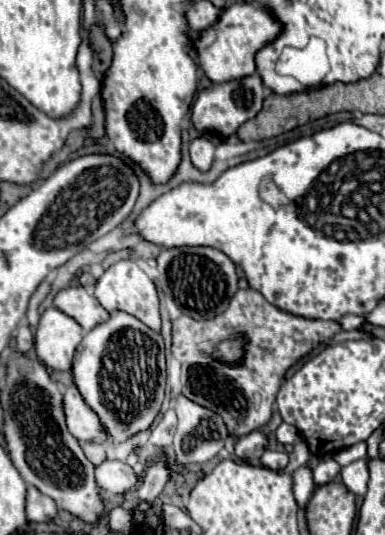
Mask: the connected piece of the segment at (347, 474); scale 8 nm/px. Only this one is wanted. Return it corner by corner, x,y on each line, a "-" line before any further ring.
357,459
349,465
345,465
341,469
341,479
349,491
353,491
355,495
363,495
367,491
367,483
369,483
367,459

